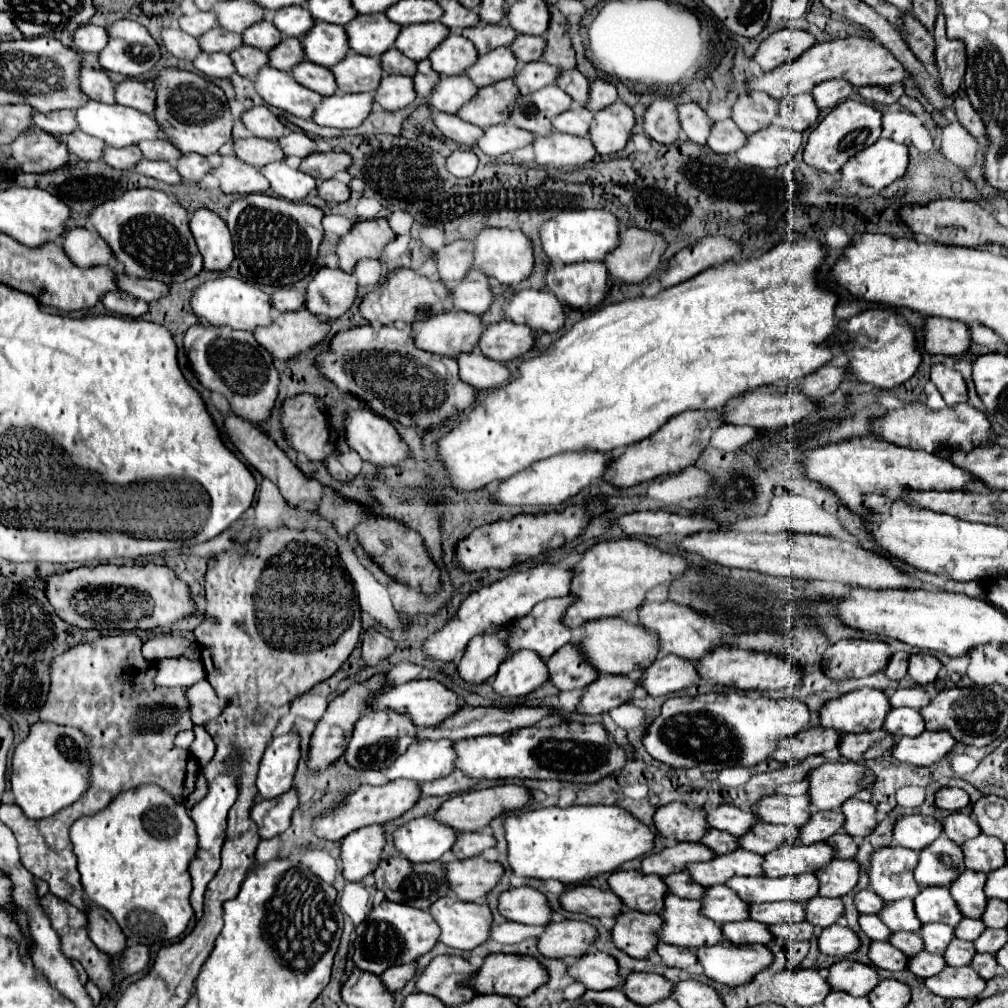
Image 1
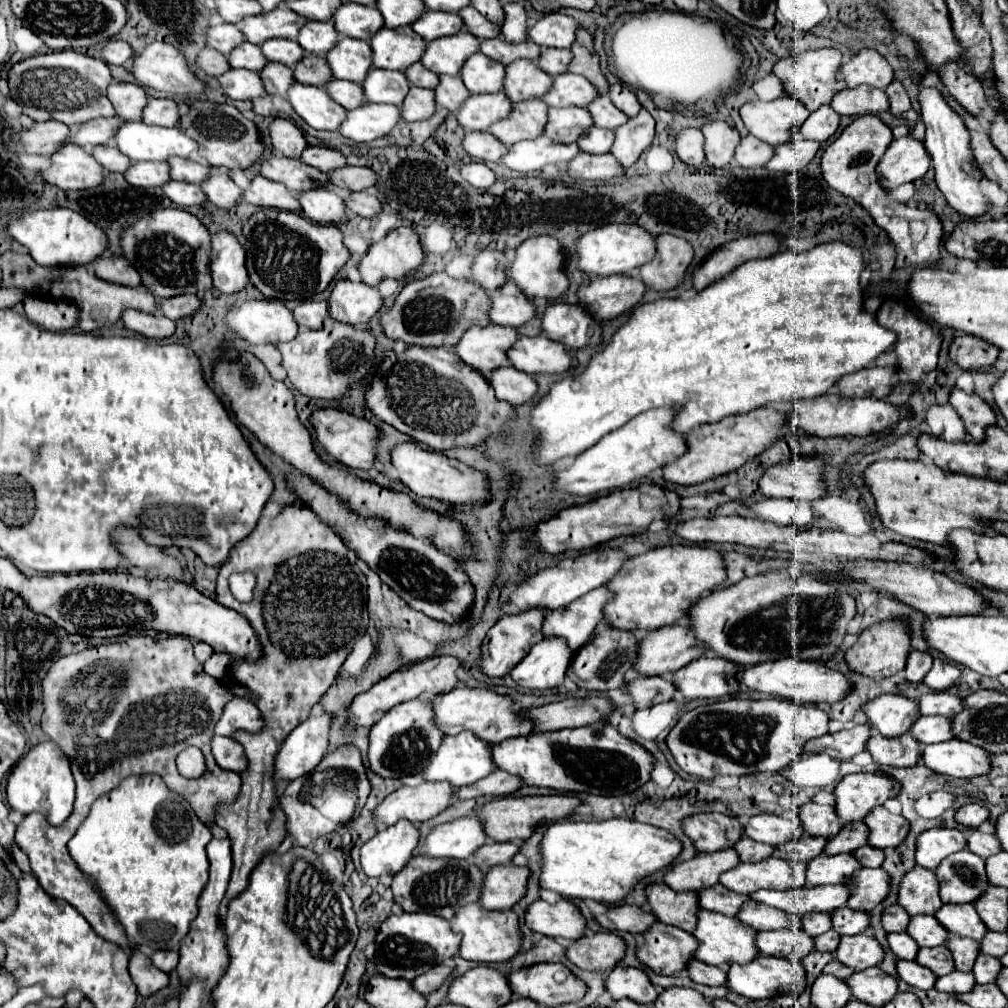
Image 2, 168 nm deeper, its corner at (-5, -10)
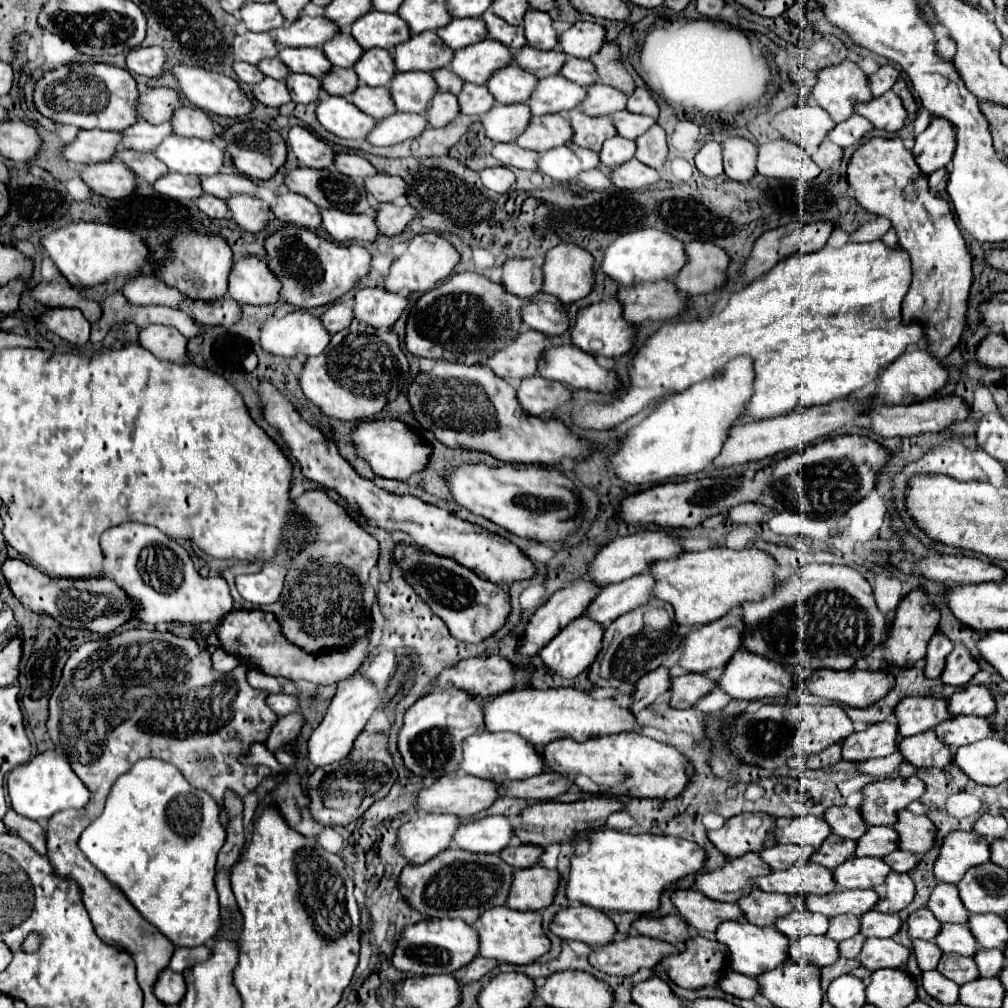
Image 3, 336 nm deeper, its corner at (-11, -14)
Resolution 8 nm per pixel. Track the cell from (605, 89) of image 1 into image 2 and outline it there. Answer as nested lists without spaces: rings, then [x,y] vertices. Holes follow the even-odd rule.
[[[619,82],[619,84],[613,84],[609,96],[611,96],[611,102],[613,102],[621,112],[625,112],[627,116],[637,116],[637,114],[639,114],[641,104],[639,104],[635,92],[633,92],[629,86],[625,86],[625,84],[621,84],[621,82]]]

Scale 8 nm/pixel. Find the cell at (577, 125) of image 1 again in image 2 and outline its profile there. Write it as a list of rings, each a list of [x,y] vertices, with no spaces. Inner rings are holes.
[[[589,128],[585,136],[581,136],[577,140],[579,148],[583,152],[589,152],[589,154],[607,154],[613,146],[613,138],[615,138],[615,132],[613,130],[605,130],[605,128]]]

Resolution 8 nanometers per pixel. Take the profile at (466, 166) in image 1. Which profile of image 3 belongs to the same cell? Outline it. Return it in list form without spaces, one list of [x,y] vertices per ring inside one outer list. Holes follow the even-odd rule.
[[[497,166],[497,168],[485,168],[479,172],[479,178],[481,182],[485,184],[485,188],[493,190],[493,192],[507,192],[509,186],[515,182],[515,174],[505,168],[505,166]]]

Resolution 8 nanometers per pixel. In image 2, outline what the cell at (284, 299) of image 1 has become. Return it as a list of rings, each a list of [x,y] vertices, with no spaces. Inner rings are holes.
[[[307,300],[293,310],[293,316],[301,330],[319,330],[329,314],[329,304],[325,300]]]

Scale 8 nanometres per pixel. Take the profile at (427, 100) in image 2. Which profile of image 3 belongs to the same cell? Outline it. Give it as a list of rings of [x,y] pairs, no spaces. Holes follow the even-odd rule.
[[[437,92],[437,94],[431,98],[431,102],[429,102],[427,110],[425,110],[427,122],[429,122],[429,126],[433,126],[433,128],[445,126],[445,124],[451,122],[457,114],[459,114],[457,98],[455,98],[455,94],[447,94],[447,92],[445,92],[445,94]]]

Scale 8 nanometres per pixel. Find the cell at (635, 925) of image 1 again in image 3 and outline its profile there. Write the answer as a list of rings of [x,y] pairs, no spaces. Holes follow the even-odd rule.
[[[691,936],[685,940],[685,948],[663,956],[661,962],[667,976],[681,988],[703,988],[717,984],[723,974],[723,946],[703,936]]]

